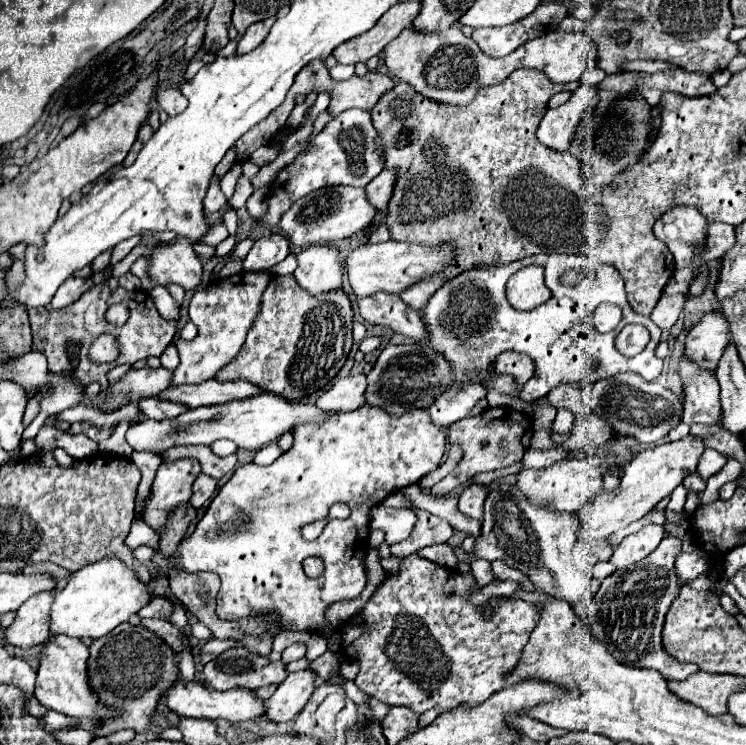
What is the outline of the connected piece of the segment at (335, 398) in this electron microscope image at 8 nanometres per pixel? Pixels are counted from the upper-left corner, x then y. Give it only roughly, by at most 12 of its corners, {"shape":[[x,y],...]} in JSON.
{"shape":[[346,376],[318,396],[320,410],[364,404],[366,376]]}

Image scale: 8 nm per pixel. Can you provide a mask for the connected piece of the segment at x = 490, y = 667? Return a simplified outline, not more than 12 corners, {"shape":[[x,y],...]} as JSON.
{"shape":[[418,554],[340,630],[416,714],[506,688],[540,608]]}

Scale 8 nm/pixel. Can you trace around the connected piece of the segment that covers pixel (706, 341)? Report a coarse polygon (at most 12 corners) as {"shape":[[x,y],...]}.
{"shape":[[722,310],[708,312],[686,336],[686,354],[716,370],[730,340]]}

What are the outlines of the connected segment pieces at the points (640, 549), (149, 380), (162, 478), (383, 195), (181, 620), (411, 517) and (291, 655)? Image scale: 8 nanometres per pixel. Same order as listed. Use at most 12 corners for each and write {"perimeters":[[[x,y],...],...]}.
{"perimeters":[[[646,524],[614,548],[618,568],[640,562],[662,542],[666,532]],[[164,366],[124,374],[108,388],[112,412],[170,386],[174,370]],[[196,458],[158,466],[144,522],[162,532],[172,510],[190,502]],[[386,168],[366,186],[378,210],[392,198],[398,170]],[[174,601],[169,621],[179,629],[188,623],[185,609]],[[372,508],[370,528],[384,530],[388,546],[406,540],[414,508]],[[302,642],[288,646],[282,652],[282,662],[300,660],[306,656]]]}

